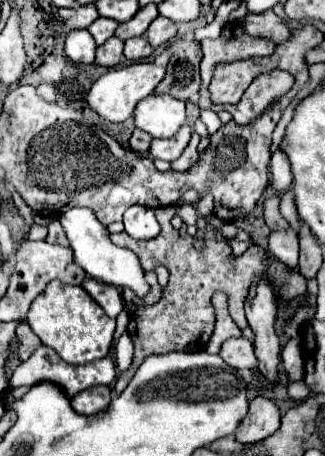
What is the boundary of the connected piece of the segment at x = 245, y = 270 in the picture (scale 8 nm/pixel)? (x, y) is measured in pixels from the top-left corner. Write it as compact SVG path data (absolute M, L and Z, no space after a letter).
M164 206L164 208L158 208L154 212L156 212L156 216L160 216L160 226L162 226L162 232L160 232L158 238L152 238L152 240L134 240L126 232L110 236L110 240L116 246L130 248L132 252L136 252L140 262L142 262L142 266L146 270L152 270L154 266L166 266L168 272L170 272L170 280L168 280L168 286L162 292L162 298L154 306L130 312L132 318L130 318L130 324L128 324L128 332L130 332L130 338L134 342L134 362L132 362L132 366L126 372L122 372L118 376L116 386L114 386L116 394L124 392L124 388L128 386L128 382L132 380L134 372L138 370L138 366L142 364L142 360L146 356L166 354L166 352L172 352L172 350L200 352L200 350L206 348L206 344L210 340L210 334L212 334L212 328L214 328L212 296L218 290L222 290L228 296L230 316L236 322L236 326L242 328L242 330L246 328L244 300L248 296L248 288L252 284L252 278L256 278L258 274L262 274L266 270L264 266L268 266L268 272L274 278L274 282L278 286L278 292L280 292L280 298L284 302L296 300L296 298L306 294L306 278L300 276L298 272L292 274L278 260L266 264L266 254L264 254L262 248L250 246L242 256L232 260L230 258L232 250L230 250L230 246L226 244L224 238L206 236L204 238L204 246L198 250L194 246L194 238L192 236L186 234L184 238L180 238L178 232L170 226L172 216L176 214L174 206Z

